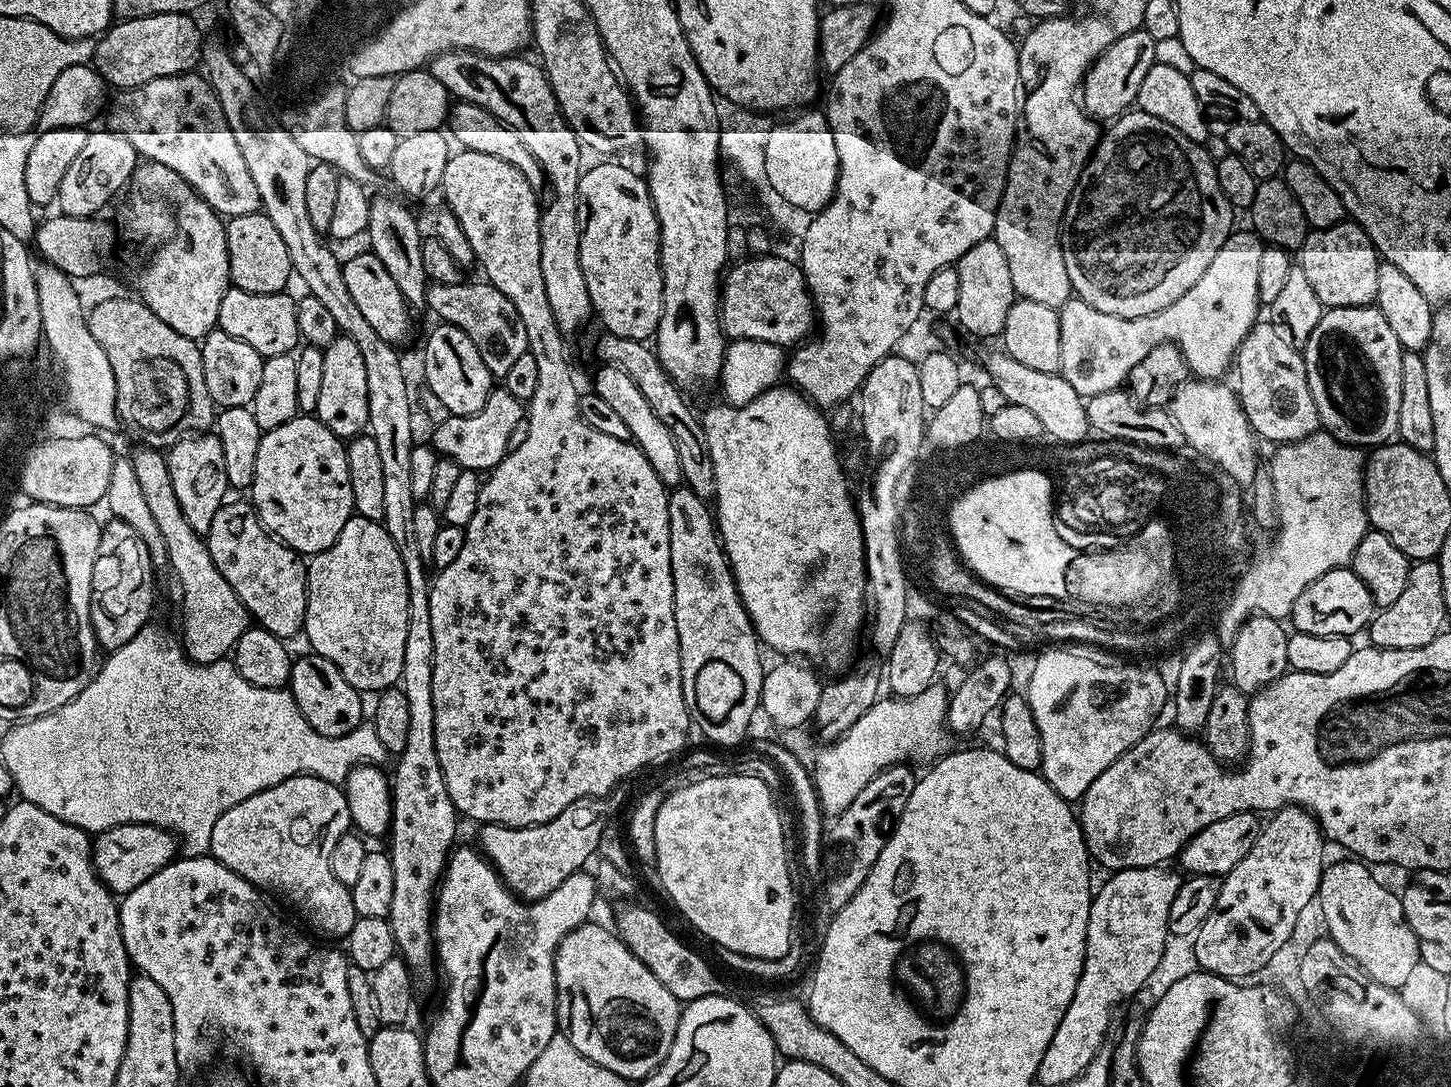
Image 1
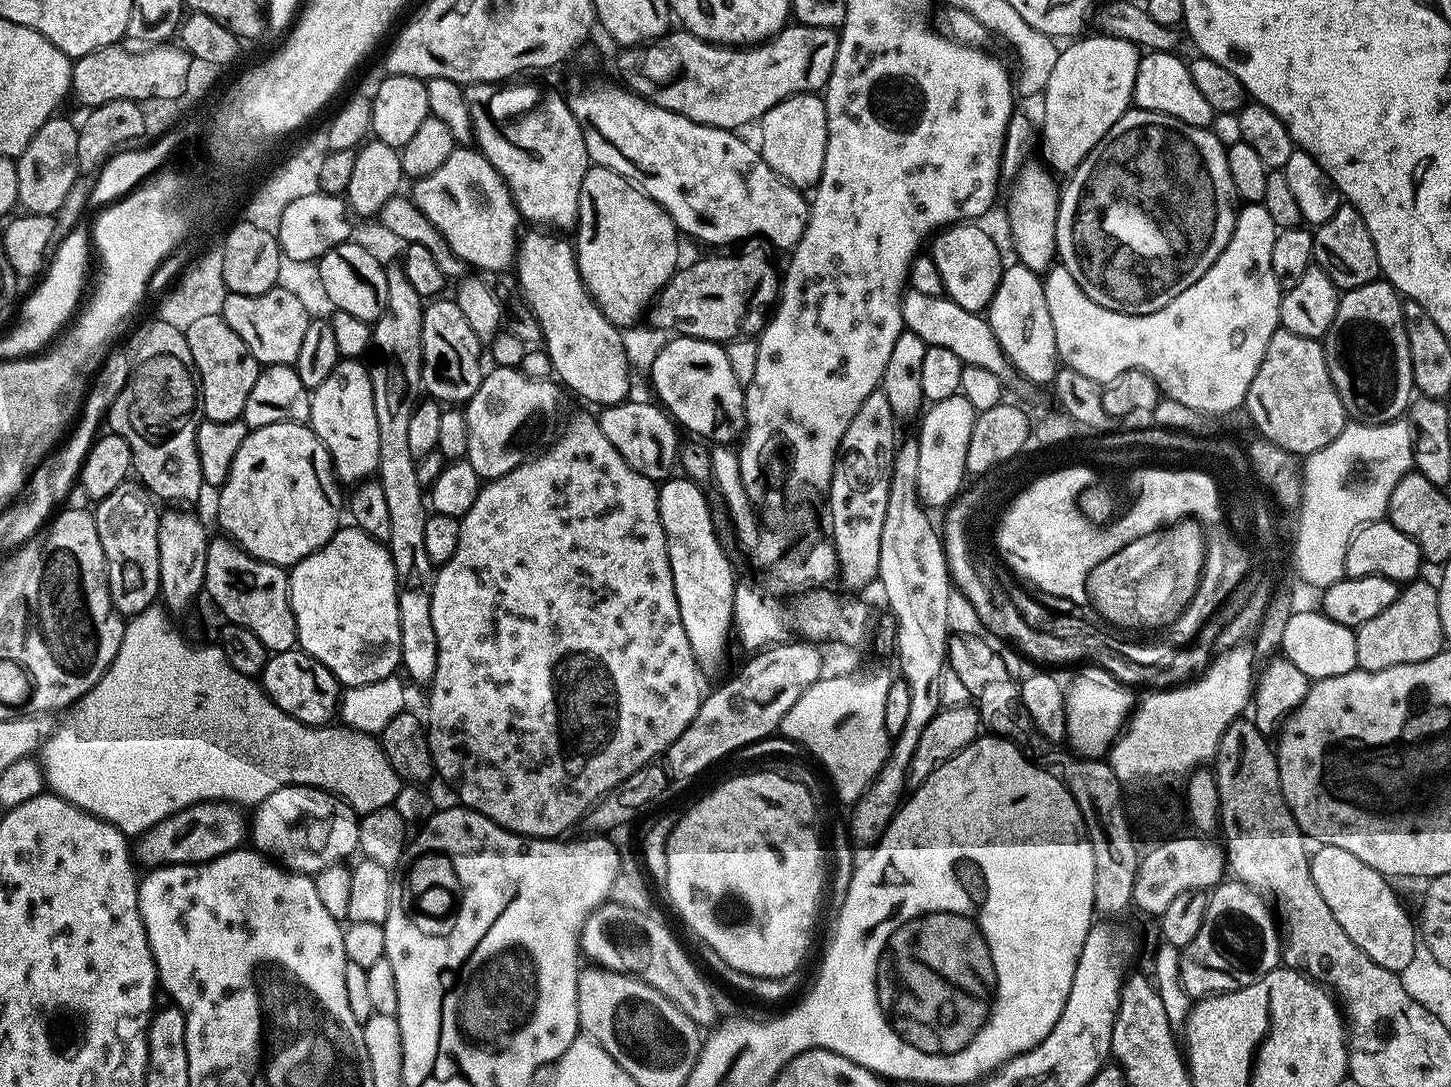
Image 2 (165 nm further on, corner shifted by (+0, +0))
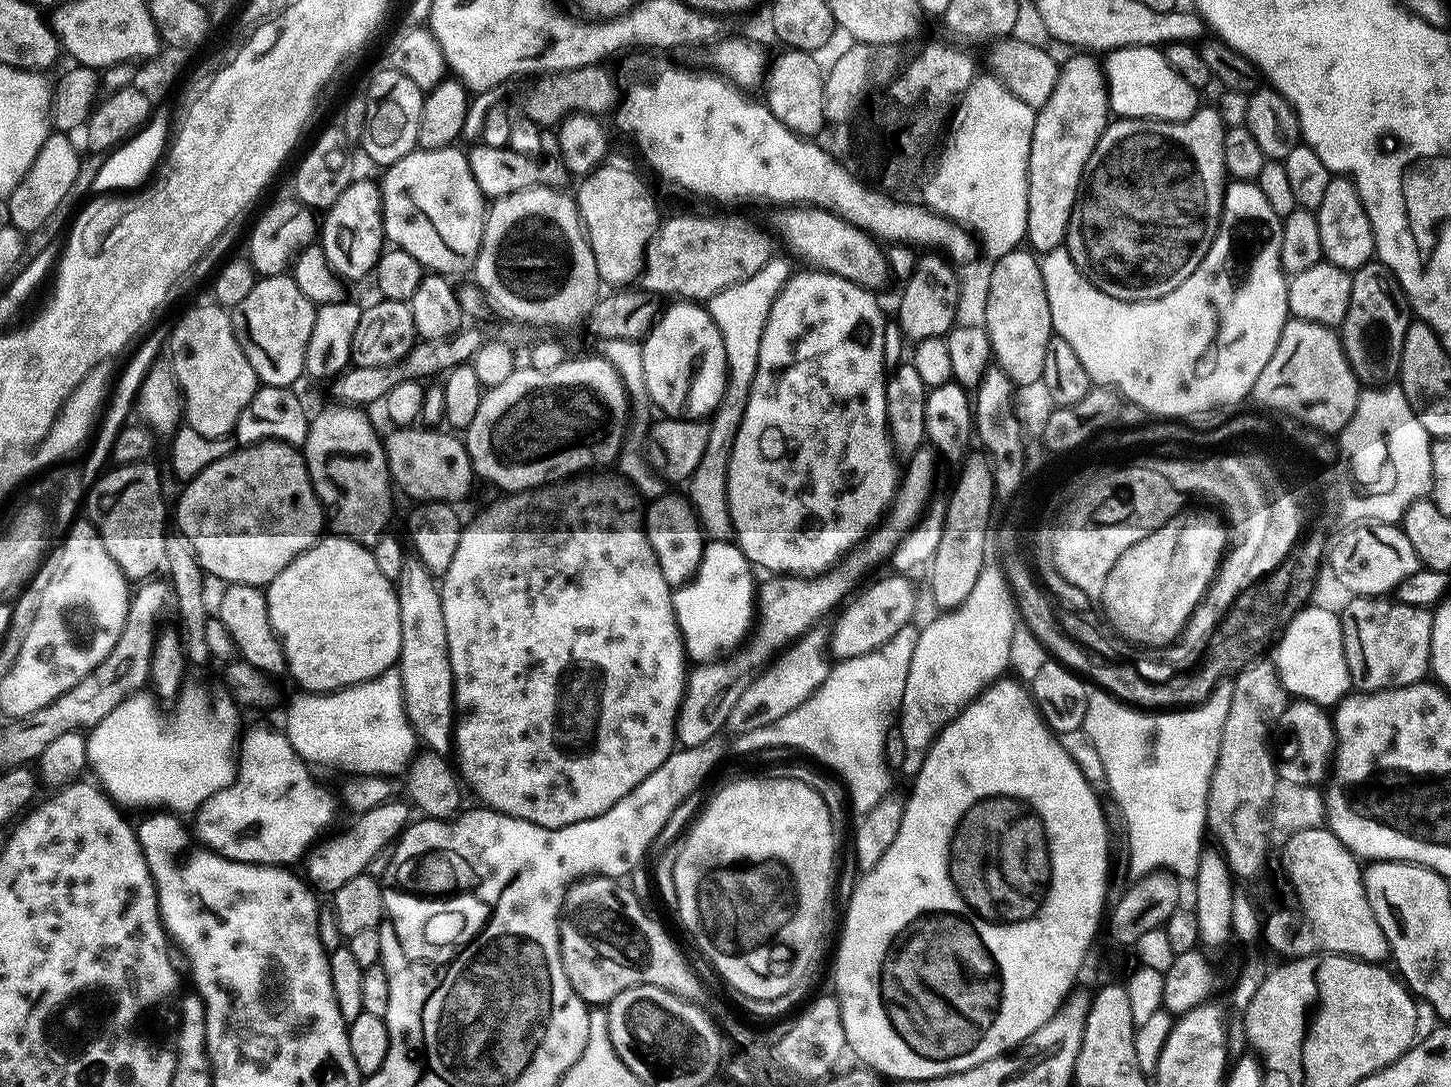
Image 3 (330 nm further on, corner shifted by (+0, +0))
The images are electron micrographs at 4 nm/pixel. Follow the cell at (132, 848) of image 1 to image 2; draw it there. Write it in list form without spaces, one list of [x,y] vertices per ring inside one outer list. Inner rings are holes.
[[[227,802],[195,804],[186,810],[178,810],[135,841],[135,859],[141,865],[148,864],[149,869],[165,864],[204,864],[208,860],[217,860],[228,852],[237,851],[249,835],[249,821],[240,812],[243,811],[237,805]]]

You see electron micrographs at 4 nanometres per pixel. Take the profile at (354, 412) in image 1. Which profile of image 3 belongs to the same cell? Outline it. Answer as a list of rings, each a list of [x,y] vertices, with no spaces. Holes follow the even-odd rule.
[[[356,406],[324,408],[311,417],[308,437],[302,445],[304,464],[312,479],[316,497],[320,499],[326,513],[327,523],[337,536],[348,536],[359,544],[373,545],[379,536],[385,535],[388,519],[392,516],[392,492],[394,484],[388,471],[388,453],[384,451],[384,440],[368,421],[367,411]]]

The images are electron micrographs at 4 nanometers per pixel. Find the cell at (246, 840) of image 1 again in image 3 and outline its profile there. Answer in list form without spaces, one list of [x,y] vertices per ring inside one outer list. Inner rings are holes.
[[[396,798],[389,803],[380,804],[377,808],[372,808],[368,812],[359,813],[355,817],[356,825],[353,828],[348,828],[345,832],[340,832],[337,836],[322,841],[314,850],[312,848],[306,856],[306,860],[308,858],[307,883],[321,893],[324,891],[325,894],[331,894],[338,890],[338,886],[346,886],[346,882],[350,882],[350,878],[365,875],[369,871],[368,863],[384,847],[387,849],[409,823],[409,805],[403,799],[401,800]]]

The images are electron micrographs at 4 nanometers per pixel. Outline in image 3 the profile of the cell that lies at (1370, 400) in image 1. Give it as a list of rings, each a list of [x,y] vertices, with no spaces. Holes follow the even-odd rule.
[[[1369,262],[1352,273],[1350,306],[1338,335],[1352,373],[1365,389],[1387,388],[1397,383],[1402,346],[1410,323],[1410,305],[1400,283],[1385,264]]]

